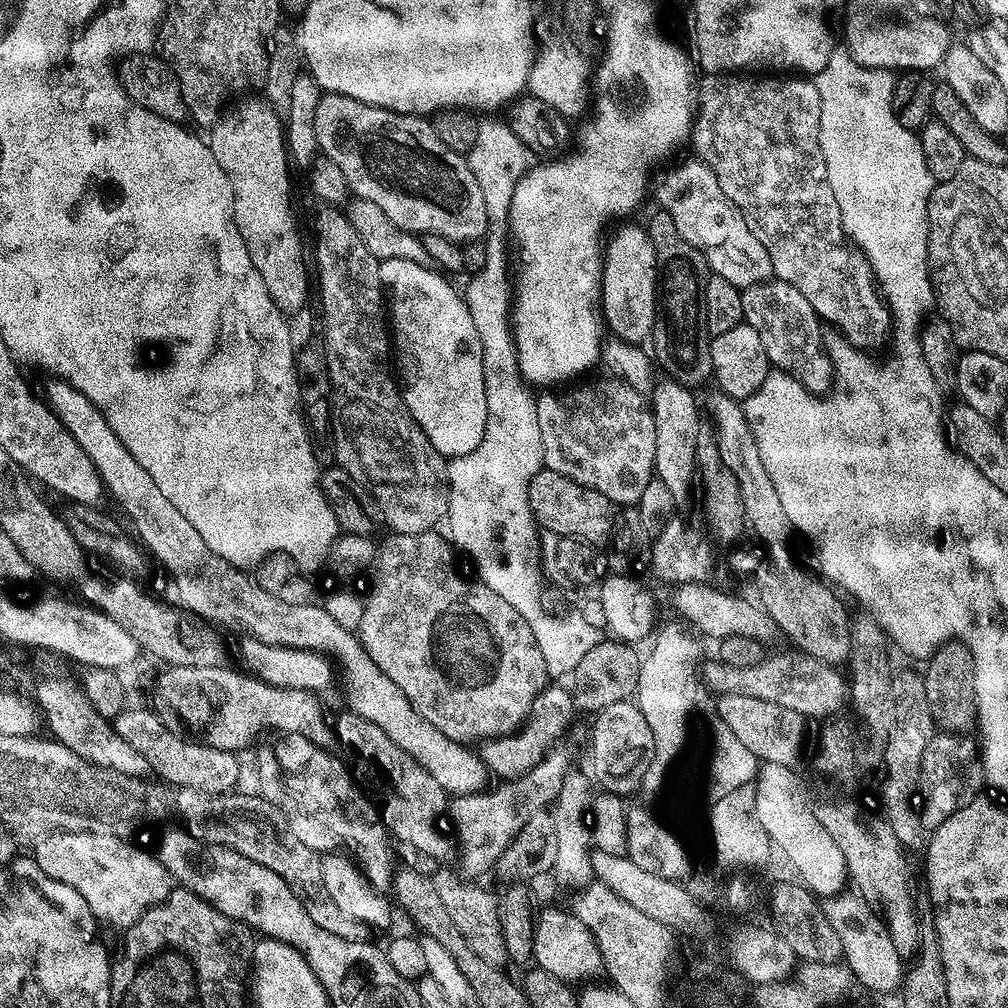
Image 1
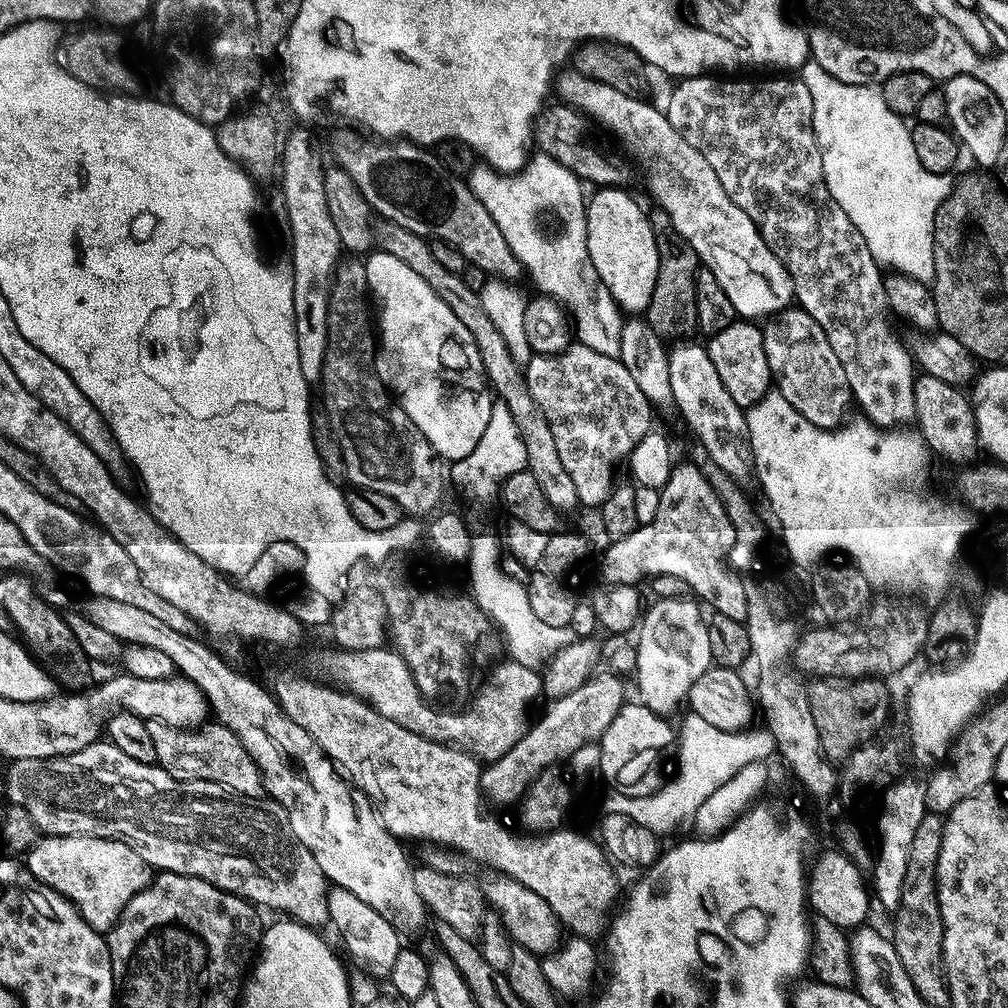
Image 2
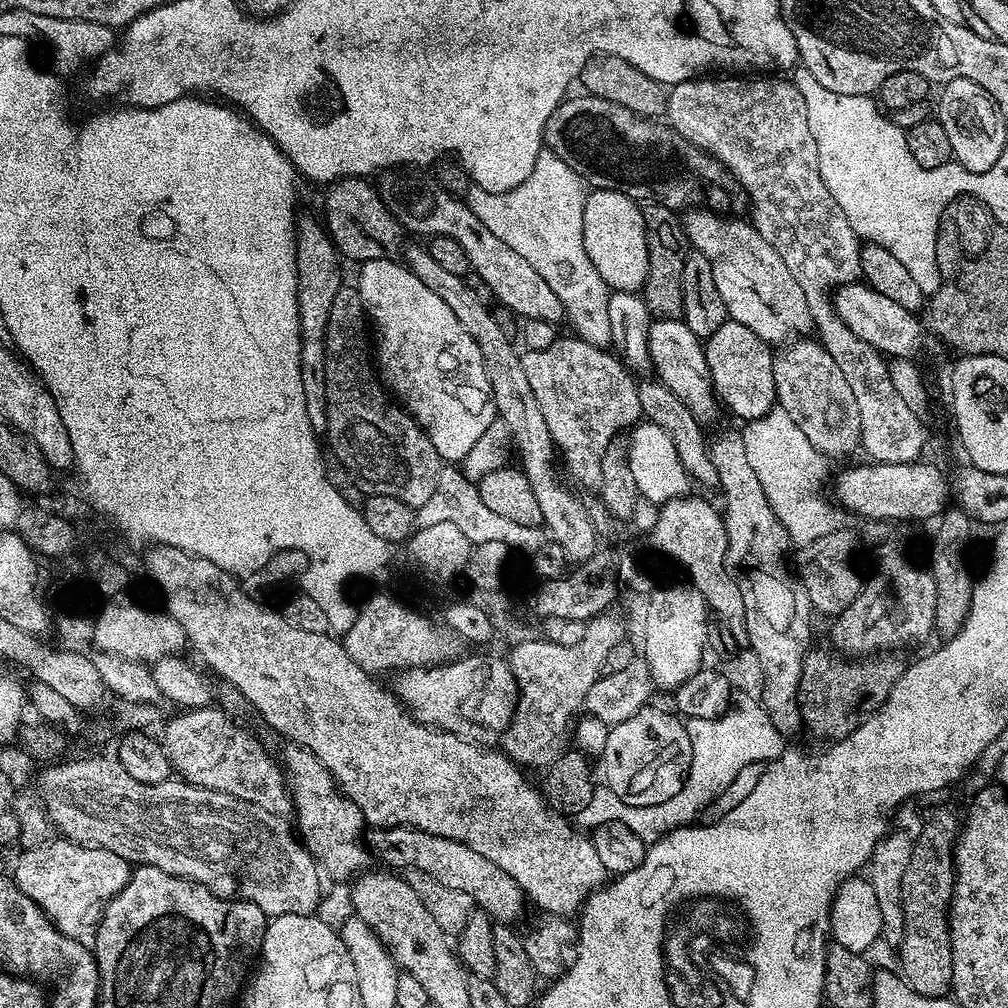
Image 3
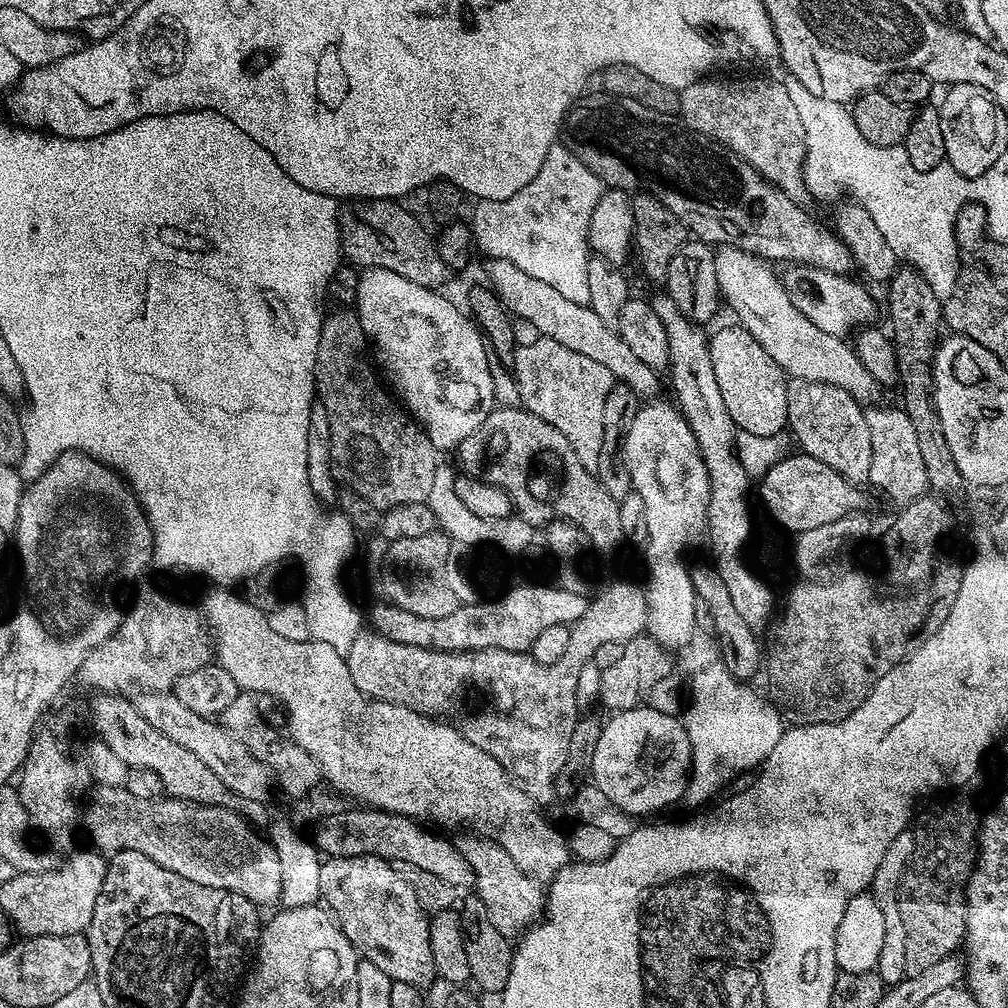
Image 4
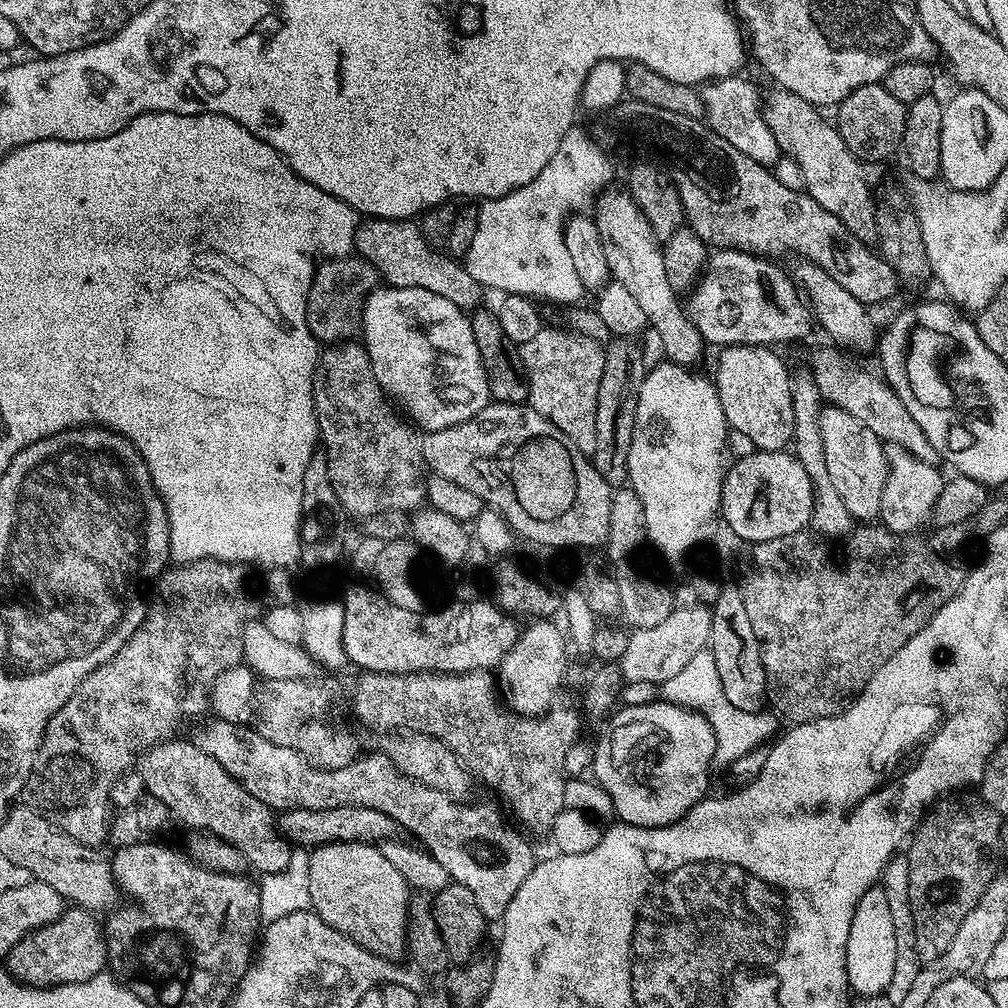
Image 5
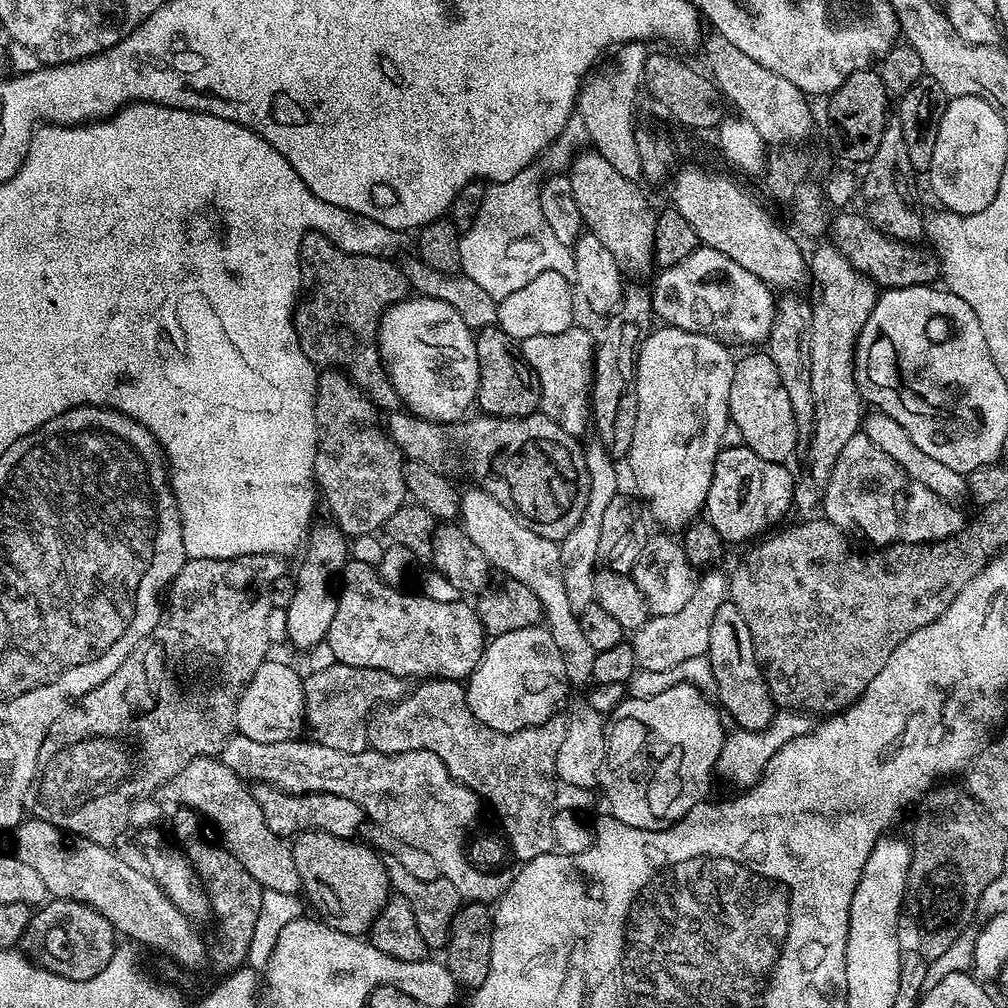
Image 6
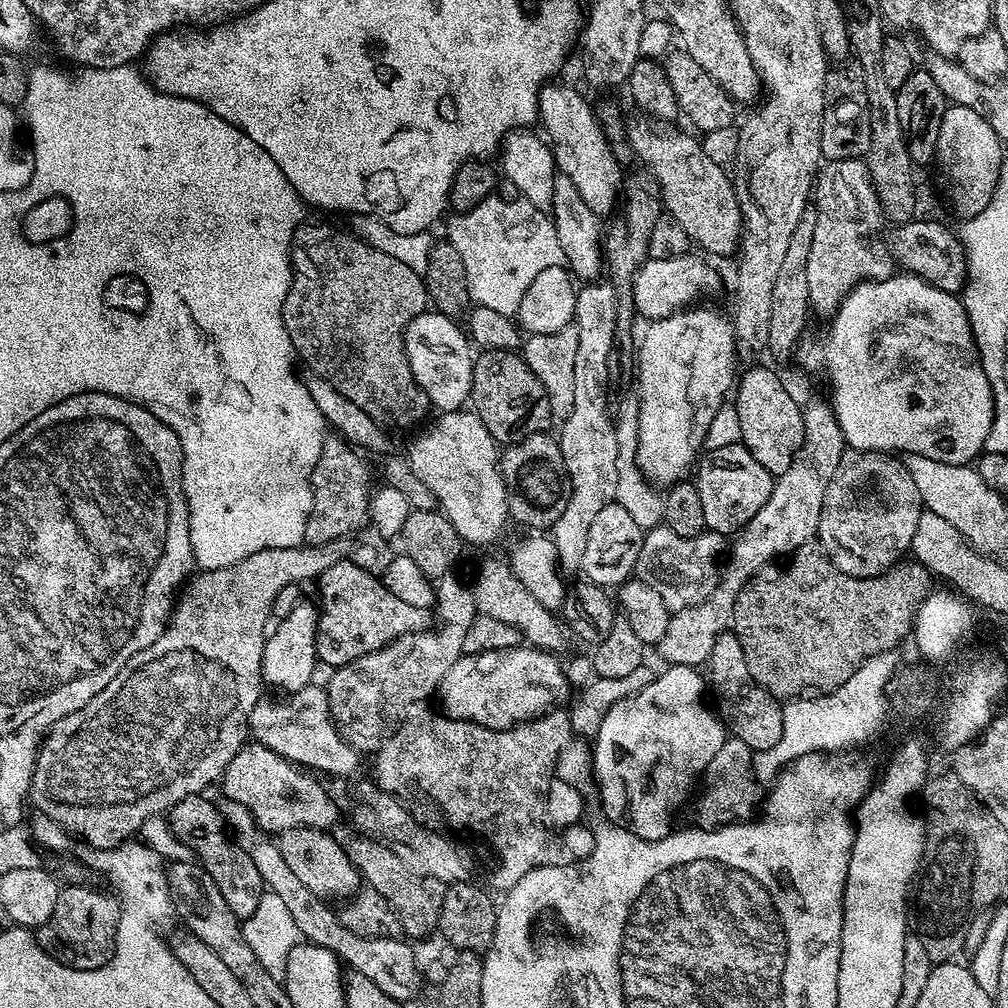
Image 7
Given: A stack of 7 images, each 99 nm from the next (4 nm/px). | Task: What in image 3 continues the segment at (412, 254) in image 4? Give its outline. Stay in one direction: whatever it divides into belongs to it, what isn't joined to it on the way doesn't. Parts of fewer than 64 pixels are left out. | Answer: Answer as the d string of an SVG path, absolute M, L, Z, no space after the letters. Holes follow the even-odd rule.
M346 176L327 185L322 223L341 257L349 256L355 262L399 257L406 244L405 229L382 202L379 191L368 183L359 176Z

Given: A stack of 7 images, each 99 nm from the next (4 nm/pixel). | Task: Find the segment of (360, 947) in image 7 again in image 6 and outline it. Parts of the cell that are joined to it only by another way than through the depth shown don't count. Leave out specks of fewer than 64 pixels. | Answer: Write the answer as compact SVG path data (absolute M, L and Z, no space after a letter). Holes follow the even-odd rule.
M214 756L194 758L194 762L190 762L184 767L184 771L178 773L172 780L170 788L171 791L176 791L176 796L180 799L179 803L183 807L194 809L199 816L204 817L209 825L216 824L217 830L220 831L219 839L224 847L230 854L234 854L234 858L238 858L238 862L242 862L242 866L246 866L246 870L250 870L250 874L254 874L254 878L260 883L261 888L282 890L282 894L291 896L295 896L301 891L298 866L294 866L289 841L275 836L270 830L270 826L266 826L266 818L262 816L262 806L258 806L252 788L249 787L243 776L234 774L234 770L230 770L230 766L226 766L223 760Z

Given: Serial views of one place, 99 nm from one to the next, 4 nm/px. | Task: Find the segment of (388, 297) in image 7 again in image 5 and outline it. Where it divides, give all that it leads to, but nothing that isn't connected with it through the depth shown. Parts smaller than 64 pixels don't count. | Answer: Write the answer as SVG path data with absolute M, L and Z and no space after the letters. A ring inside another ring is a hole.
M337 254L321 259L315 265L308 291L308 325L317 341L324 346L351 341L364 323L364 302L377 287L375 266L359 255Z

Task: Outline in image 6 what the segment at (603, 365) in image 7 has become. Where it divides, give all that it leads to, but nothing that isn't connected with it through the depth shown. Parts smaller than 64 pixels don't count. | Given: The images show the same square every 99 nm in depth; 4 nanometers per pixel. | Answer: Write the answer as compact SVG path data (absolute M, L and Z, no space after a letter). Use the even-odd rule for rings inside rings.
M593 442L592 445L587 445L584 448L584 458L586 460L586 474L590 478L590 494L586 502L586 510L582 514L578 526L574 526L574 530L570 530L570 534L566 534L563 540L559 541L567 597L577 609L590 606L597 599L598 580L592 575L596 572L596 566L598 567L602 516L606 511L606 506L613 501L622 488L616 481L617 461L599 442Z

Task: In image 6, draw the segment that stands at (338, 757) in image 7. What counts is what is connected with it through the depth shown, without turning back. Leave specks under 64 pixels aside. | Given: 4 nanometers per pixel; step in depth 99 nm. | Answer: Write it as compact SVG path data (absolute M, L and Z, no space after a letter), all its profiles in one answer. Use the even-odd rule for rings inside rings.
M269 658L255 672L254 678L240 693L239 704L236 707L236 729L246 738L254 742L284 742L301 737L305 729L304 718L305 692L301 673L297 673L290 665Z

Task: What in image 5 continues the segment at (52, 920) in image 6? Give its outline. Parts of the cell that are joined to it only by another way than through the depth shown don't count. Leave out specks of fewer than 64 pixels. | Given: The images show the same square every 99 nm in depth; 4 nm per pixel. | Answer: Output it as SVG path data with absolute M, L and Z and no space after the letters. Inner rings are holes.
M79 906L69 907L61 912L60 919L26 934L6 957L8 974L32 988L57 988L59 984L86 982L105 971L107 963L101 921Z

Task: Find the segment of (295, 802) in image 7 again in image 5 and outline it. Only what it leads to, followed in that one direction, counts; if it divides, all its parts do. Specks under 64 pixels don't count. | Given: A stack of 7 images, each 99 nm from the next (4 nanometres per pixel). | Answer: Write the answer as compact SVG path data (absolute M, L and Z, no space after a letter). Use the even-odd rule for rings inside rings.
M345 804L324 810L285 808L279 813L278 827L283 839L304 850L311 850L319 844L330 842L362 842L379 845L381 840L395 840L398 836L398 825L394 818L382 814L382 810L370 810L366 806Z

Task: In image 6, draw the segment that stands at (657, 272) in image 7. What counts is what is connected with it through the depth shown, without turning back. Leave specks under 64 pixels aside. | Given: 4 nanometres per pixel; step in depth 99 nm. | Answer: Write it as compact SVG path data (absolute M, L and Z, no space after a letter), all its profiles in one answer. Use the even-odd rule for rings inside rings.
M701 246L692 251L690 258L682 258L682 262L663 269L659 275L650 284L652 310L657 321L670 328L706 334L729 346L760 346L767 341L777 297L769 285L738 266L734 258Z

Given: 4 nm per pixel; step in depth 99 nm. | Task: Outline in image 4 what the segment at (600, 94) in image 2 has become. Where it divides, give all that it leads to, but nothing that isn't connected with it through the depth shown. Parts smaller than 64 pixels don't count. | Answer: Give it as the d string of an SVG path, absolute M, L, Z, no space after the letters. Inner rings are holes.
M727 242L715 249L716 273L720 295L730 307L736 311L739 327L748 331L778 362L778 366L789 377L797 380L817 380L820 384L833 384L846 390L857 400L864 402L874 389L874 381L865 366L851 347L844 345L845 341L838 336L831 336L798 310L792 301L792 293L784 287L784 281L778 275L771 263L763 256L747 252Z

